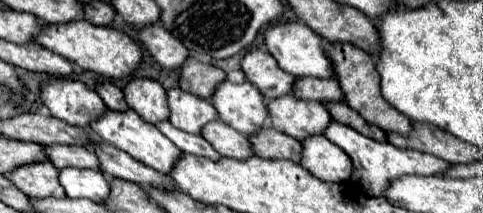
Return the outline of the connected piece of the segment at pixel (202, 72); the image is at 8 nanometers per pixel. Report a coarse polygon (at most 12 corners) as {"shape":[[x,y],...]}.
{"shape":[[188,58],[180,68],[180,88],[210,100],[226,74]]}

